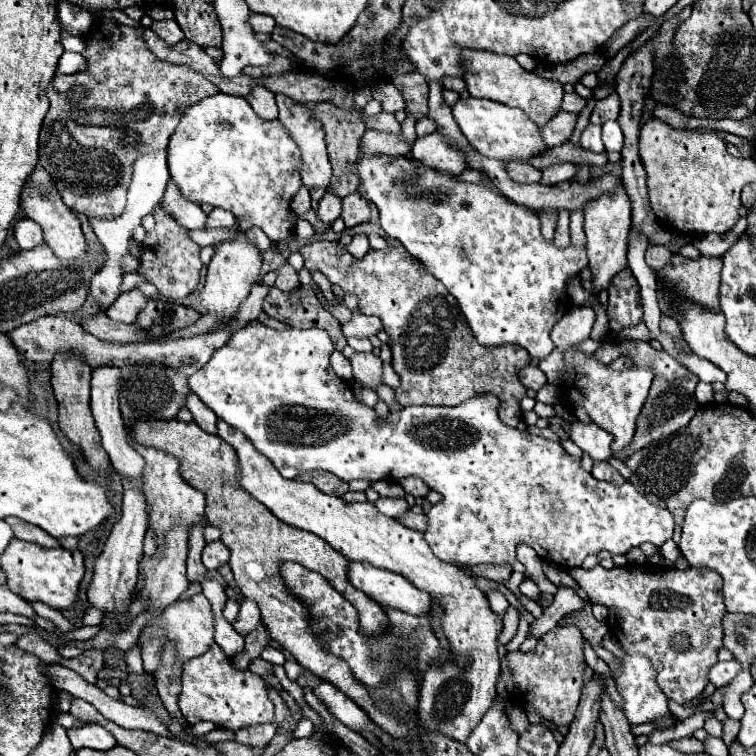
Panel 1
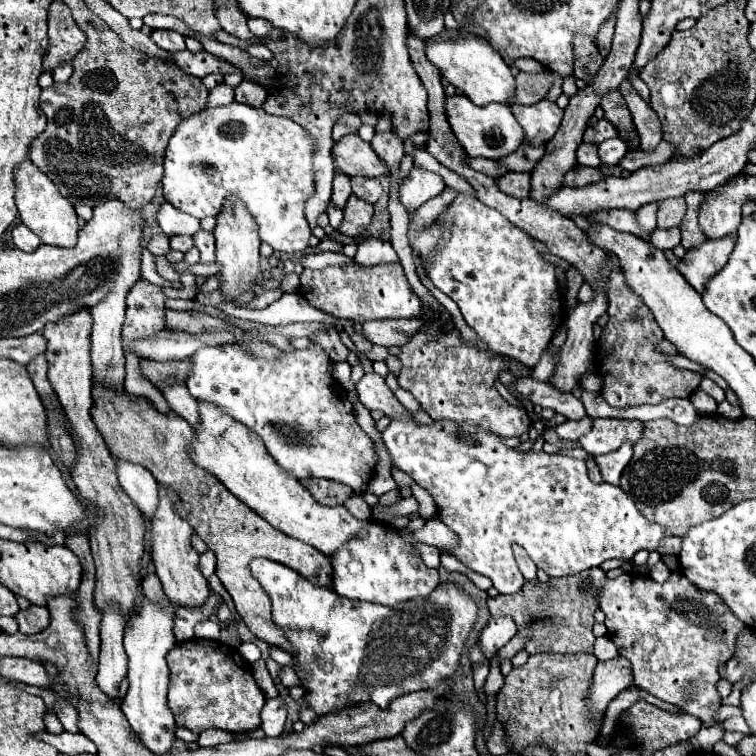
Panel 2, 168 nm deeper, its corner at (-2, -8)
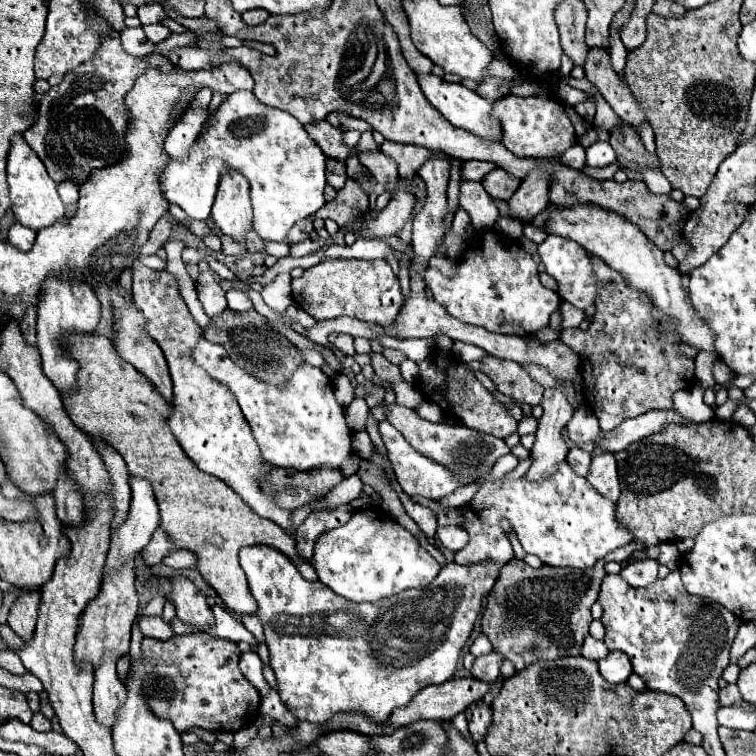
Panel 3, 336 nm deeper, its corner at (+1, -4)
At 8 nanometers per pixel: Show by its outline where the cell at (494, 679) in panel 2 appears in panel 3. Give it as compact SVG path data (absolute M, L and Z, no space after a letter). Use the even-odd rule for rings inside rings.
M479 699L465 709L465 715L467 715L467 721L469 721L469 733L471 733L473 741L475 743L483 741L489 725L491 725L491 707L485 705L483 699Z

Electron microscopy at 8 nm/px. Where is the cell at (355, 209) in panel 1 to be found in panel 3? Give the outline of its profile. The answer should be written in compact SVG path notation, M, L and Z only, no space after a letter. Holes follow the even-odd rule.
M349 179L345 183L345 187L337 191L335 201L325 203L325 207L321 207L315 213L315 217L333 219L339 227L345 227L347 223L355 221L357 217L361 217L367 211L369 211L369 197L353 179Z

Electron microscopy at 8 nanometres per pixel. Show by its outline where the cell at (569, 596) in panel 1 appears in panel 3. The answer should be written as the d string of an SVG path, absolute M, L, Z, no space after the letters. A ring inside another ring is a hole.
M491 651L483 657L477 657L475 659L475 665L473 665L473 677L479 679L479 681L485 681L485 683L493 683L497 681L497 677L501 675L499 669L501 669L501 663L503 663L503 655L499 651Z

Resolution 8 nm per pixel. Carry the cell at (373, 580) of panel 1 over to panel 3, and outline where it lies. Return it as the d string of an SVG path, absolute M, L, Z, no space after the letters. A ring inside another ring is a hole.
M379 507L359 509L347 525L323 533L311 563L319 581L349 601L379 601L411 587L425 589L441 569L435 557Z

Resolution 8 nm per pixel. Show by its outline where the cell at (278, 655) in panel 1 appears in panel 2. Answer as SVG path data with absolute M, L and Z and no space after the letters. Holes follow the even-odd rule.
M263 659L252 664L252 674L266 698L275 698L279 696L279 691L266 667L266 662Z

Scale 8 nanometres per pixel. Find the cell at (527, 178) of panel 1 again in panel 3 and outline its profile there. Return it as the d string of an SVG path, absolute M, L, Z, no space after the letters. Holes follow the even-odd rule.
M493 169L491 173L485 175L485 179L481 181L485 191L493 197L493 199L503 199L509 201L511 195L515 193L515 189L521 185L521 179L515 179L513 175L509 175L505 169Z

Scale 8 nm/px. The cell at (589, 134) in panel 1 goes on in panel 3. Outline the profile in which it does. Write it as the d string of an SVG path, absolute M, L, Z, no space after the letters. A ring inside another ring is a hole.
M579 143L571 145L571 147L563 153L563 165L573 167L573 169L583 167L583 165L585 165L585 149L583 149Z

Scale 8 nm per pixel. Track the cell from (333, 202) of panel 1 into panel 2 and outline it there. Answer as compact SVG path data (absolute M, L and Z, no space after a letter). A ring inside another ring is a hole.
M336 171L334 173L334 191L332 191L332 203L336 203L340 209L346 205L348 197L350 197L350 177Z

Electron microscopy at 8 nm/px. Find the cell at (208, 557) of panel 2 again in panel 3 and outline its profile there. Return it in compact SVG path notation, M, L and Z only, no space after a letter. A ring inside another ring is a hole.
M179 549L171 555L167 555L167 559L163 559L163 563L173 569L191 569L191 567L197 567L197 555L193 551Z

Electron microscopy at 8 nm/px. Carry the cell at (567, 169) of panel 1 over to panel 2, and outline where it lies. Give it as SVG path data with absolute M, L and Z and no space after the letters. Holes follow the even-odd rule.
M576 165L574 169L570 169L564 177L564 185L568 187L586 187L590 183L598 183L602 181L606 175L600 171L600 169L594 169L594 167L580 167Z

